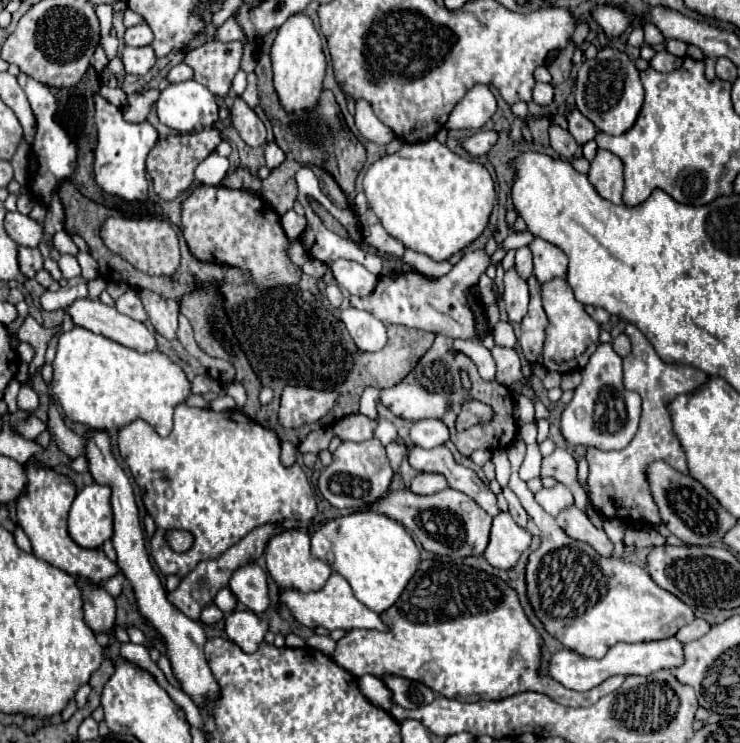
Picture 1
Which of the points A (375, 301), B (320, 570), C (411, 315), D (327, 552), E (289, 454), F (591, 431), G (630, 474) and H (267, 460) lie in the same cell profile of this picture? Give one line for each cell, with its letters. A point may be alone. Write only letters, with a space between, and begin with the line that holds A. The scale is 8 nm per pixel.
A C
B
D
E
F
G
H

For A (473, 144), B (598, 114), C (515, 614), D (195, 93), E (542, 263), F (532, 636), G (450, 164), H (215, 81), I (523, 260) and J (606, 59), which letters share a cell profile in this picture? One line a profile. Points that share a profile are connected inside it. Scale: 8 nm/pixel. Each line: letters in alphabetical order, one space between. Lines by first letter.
A
B J
C F
D
E
G
H
I

